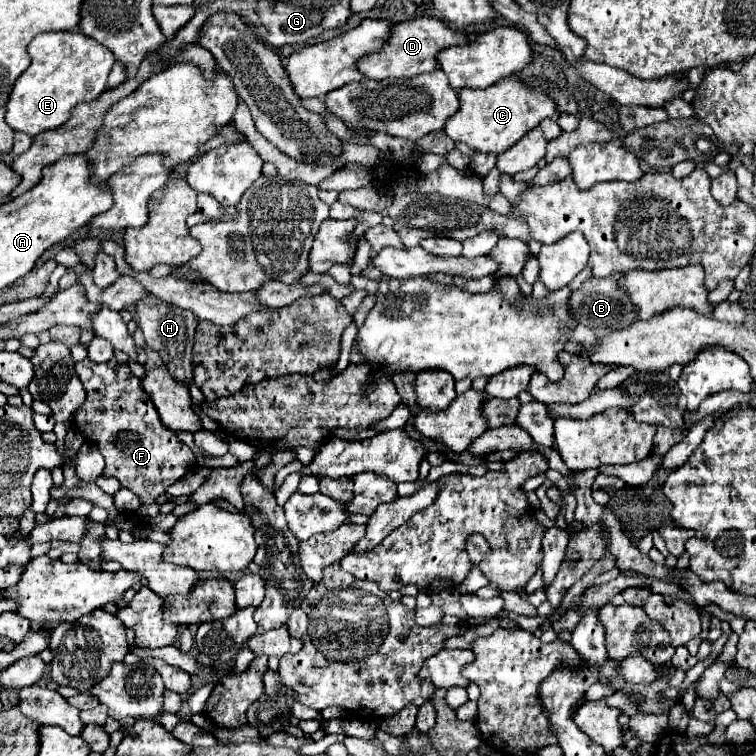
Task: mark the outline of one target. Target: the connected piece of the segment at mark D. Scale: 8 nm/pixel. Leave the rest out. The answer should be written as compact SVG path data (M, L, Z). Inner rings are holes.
M422 16L422 18L412 18L406 22L398 22L392 28L394 34L390 34L388 44L378 54L372 54L368 58L362 58L358 62L360 72L372 80L384 80L384 78L414 78L426 72L438 70L438 52L452 48L452 46L462 46L468 44L468 36L462 32L456 32L452 28L446 28L446 24L438 18Z

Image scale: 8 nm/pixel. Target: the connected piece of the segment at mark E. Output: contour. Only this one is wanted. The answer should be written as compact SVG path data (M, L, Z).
M78 30L38 34L30 42L28 54L32 64L16 80L10 92L6 104L6 122L12 130L20 130L30 136L64 126L70 118L70 110L78 102L90 102L104 92L106 78L114 64L114 56L108 52L108 48L96 44L96 40L80 34Z

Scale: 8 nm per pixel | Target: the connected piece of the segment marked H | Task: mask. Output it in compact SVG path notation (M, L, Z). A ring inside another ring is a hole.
M138 300L136 304L136 318L138 318L138 328L144 334L146 346L156 350L168 368L170 376L180 382L192 382L192 344L194 344L194 332L198 326L198 318L184 308L178 308L174 304L166 302L156 302L148 304L146 300Z

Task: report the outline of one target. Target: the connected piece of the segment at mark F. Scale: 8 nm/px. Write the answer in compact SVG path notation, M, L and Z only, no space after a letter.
M86 358L82 362L76 362L76 372L86 390L86 402L76 410L72 424L88 442L96 444L96 448L104 456L106 466L102 476L118 478L122 488L128 488L140 496L142 504L154 504L156 498L162 496L170 484L180 480L184 474L188 474L196 466L194 452L186 444L182 444L170 428L164 428L156 412L156 406L152 404L150 396L140 388L140 378L132 374L128 364L122 364L114 358L104 364L92 364Z

